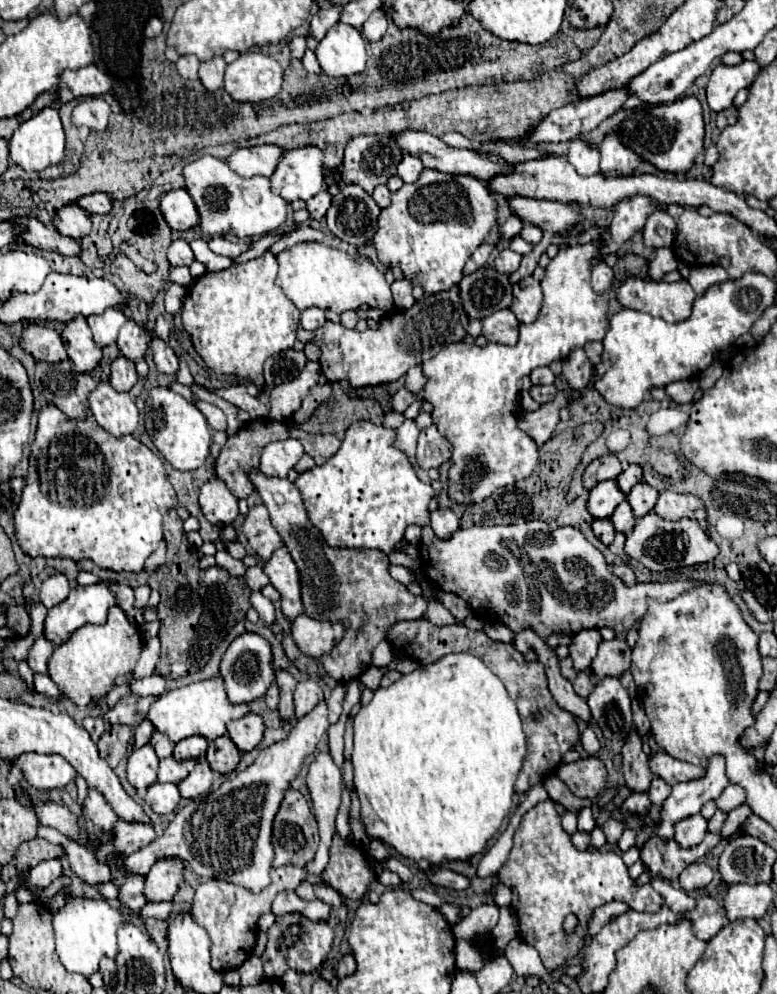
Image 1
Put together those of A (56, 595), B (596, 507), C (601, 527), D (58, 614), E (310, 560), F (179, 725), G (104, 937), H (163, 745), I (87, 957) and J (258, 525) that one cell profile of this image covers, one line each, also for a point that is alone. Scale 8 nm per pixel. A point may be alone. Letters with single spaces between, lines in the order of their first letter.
A
B
C
D
E
F
G I
H
J

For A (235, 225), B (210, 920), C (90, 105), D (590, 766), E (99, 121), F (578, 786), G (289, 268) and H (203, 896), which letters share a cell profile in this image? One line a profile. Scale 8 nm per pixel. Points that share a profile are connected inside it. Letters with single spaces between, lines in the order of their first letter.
A
B H
C E
D F
G

